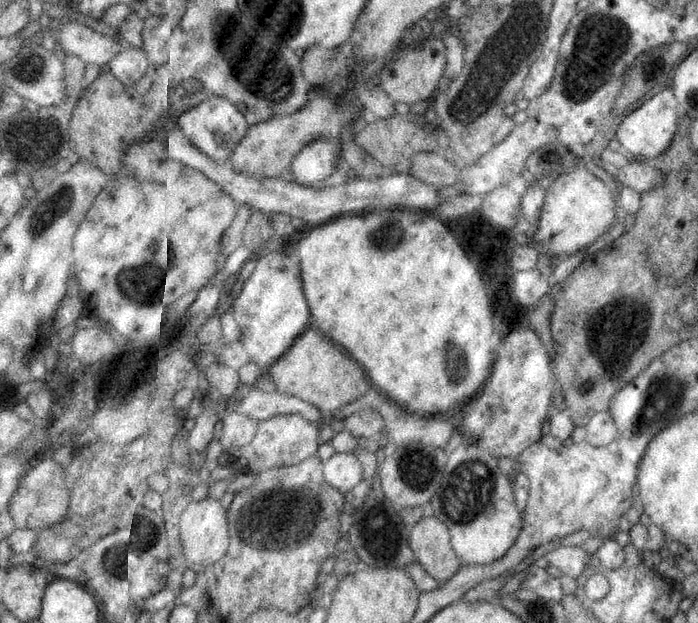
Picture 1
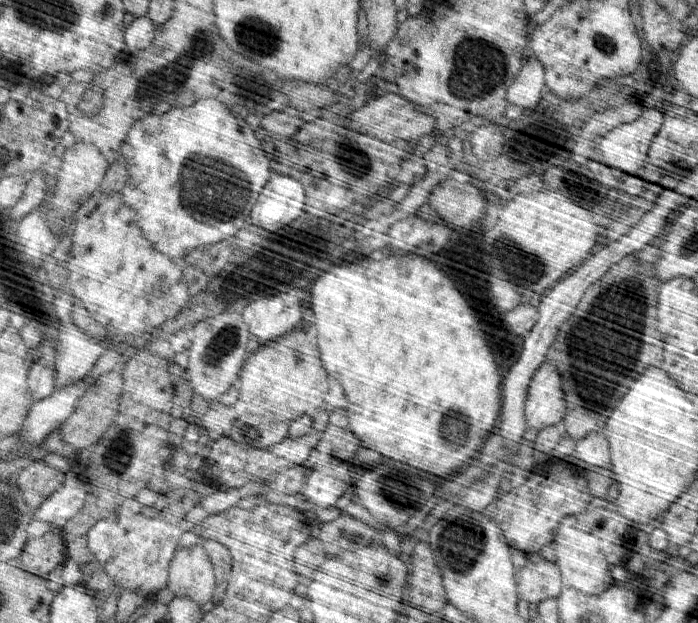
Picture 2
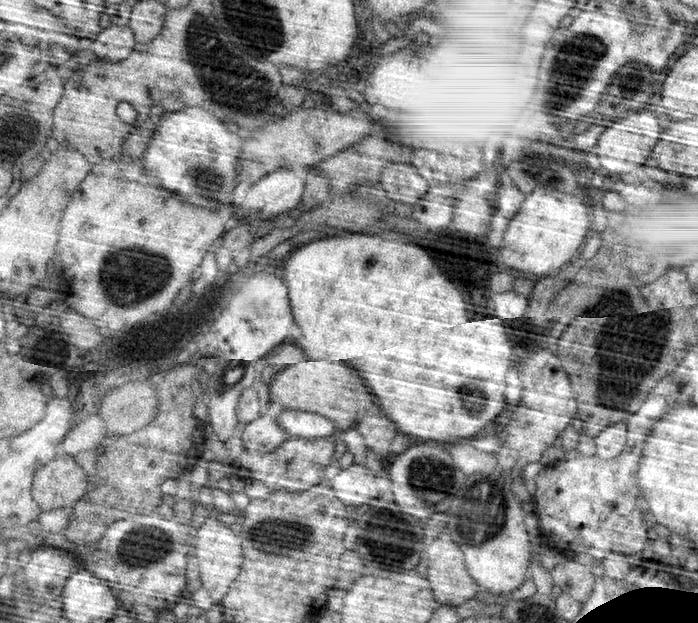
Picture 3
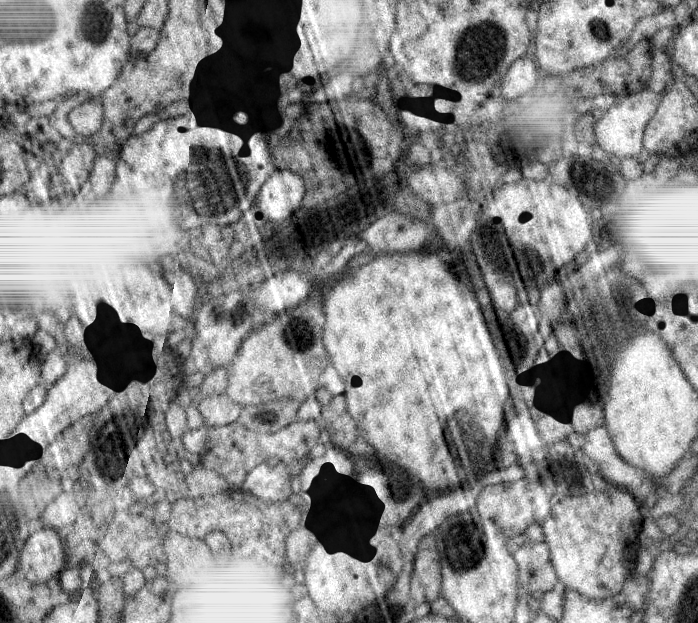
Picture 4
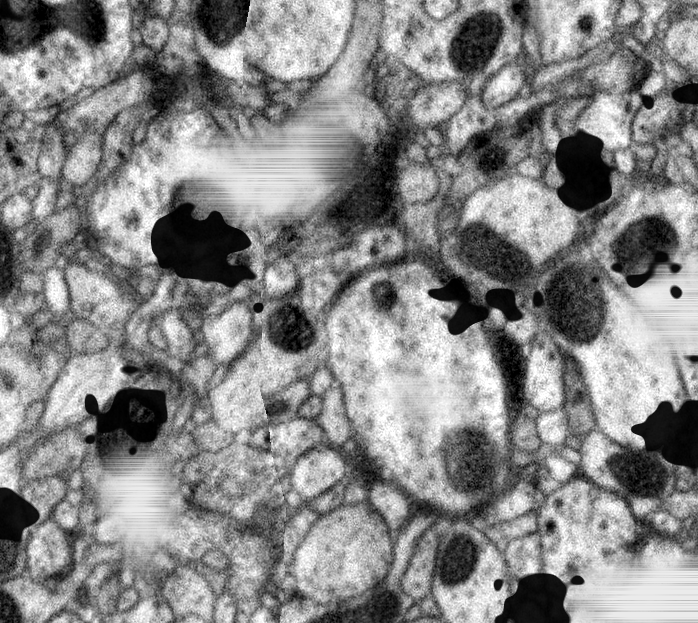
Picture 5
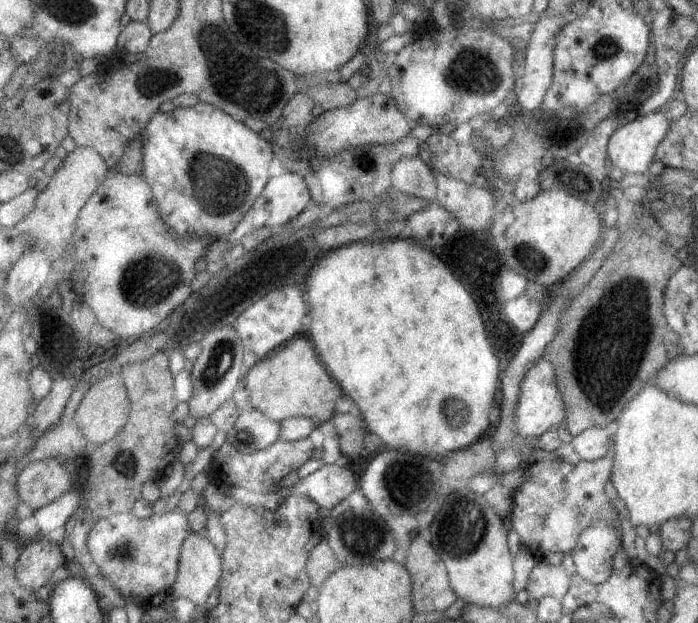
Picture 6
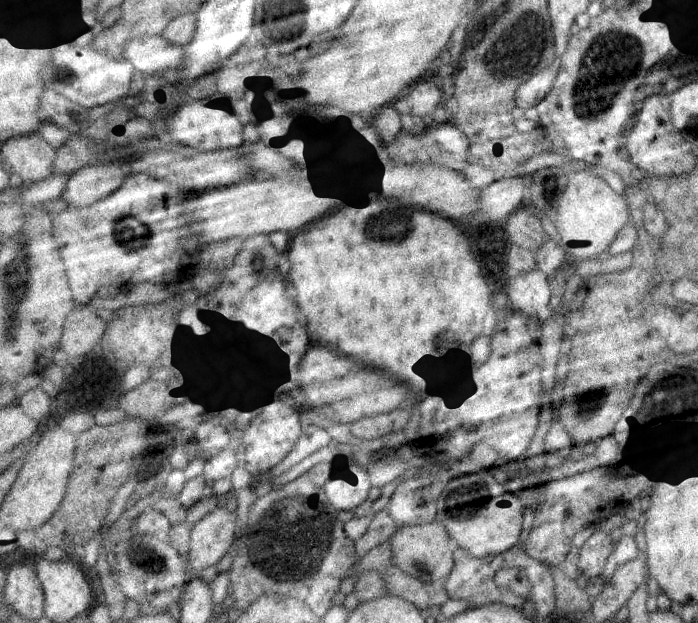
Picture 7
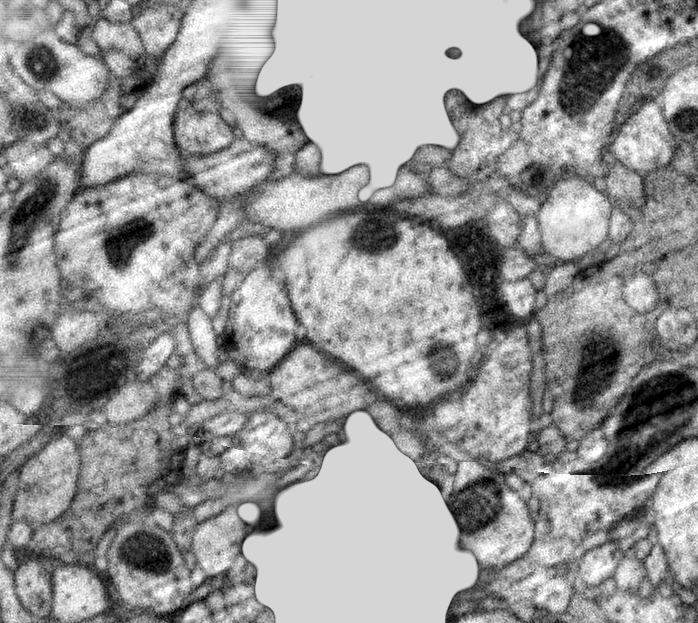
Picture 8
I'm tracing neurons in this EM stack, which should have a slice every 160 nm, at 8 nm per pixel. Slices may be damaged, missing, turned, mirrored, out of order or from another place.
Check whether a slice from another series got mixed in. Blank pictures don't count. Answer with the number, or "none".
none

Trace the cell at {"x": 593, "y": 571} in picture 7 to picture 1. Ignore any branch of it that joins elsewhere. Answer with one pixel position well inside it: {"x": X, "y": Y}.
{"x": 571, "y": 561}

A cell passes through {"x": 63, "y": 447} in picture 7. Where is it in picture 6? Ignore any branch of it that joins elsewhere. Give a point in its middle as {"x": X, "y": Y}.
{"x": 44, "y": 482}

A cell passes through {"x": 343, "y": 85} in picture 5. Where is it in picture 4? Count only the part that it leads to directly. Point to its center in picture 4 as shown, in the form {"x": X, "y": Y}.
{"x": 379, "y": 0}

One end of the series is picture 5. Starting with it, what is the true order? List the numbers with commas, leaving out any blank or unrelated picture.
5, 4, 2, 6, 3, 1, 8, 7

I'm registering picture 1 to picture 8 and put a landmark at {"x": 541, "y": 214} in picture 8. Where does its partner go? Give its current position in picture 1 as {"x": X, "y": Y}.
{"x": 553, "y": 201}

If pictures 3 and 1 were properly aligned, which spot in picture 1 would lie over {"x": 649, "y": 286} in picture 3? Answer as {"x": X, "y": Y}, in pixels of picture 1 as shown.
{"x": 666, "y": 271}

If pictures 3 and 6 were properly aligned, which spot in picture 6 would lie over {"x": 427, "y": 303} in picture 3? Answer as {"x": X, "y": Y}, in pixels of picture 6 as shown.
{"x": 443, "y": 302}

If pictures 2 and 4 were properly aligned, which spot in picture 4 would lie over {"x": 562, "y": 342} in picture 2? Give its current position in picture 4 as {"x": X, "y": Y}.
{"x": 565, "y": 330}

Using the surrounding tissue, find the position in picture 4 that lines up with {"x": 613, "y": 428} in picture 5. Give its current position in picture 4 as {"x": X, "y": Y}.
{"x": 617, "y": 430}

